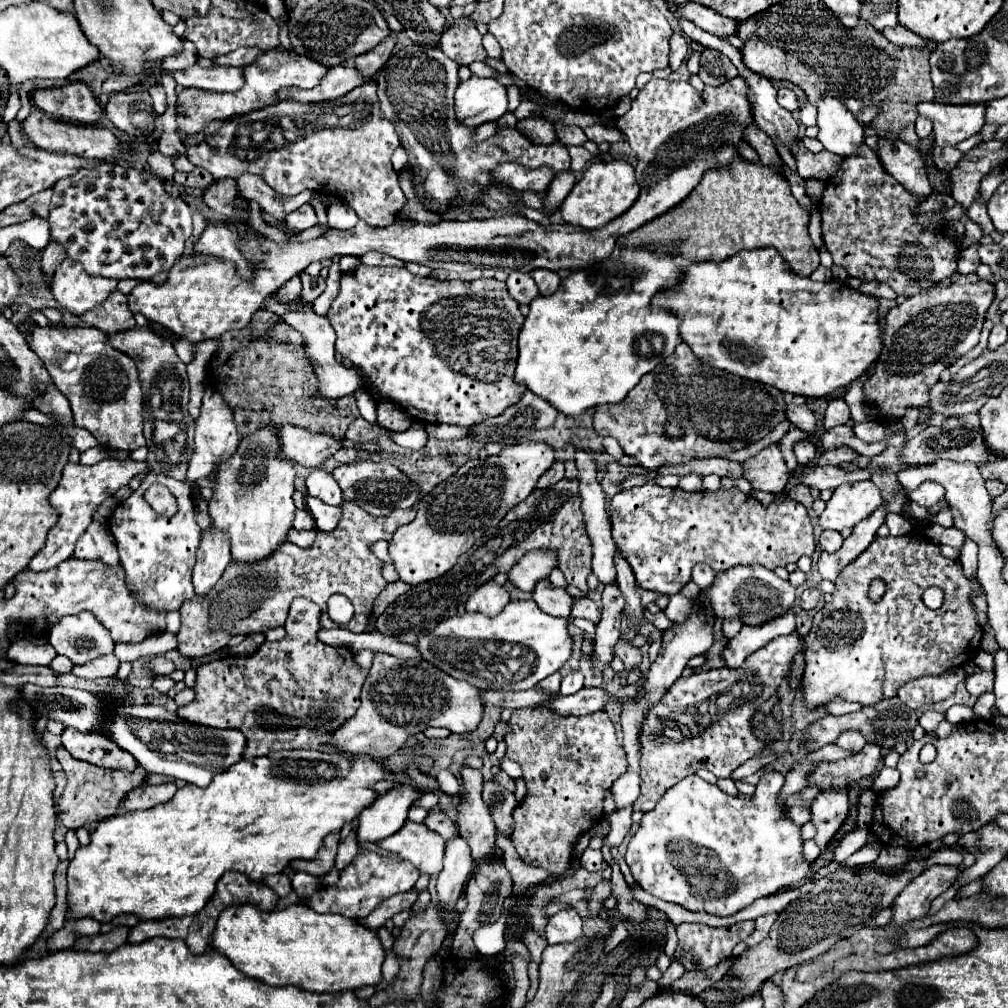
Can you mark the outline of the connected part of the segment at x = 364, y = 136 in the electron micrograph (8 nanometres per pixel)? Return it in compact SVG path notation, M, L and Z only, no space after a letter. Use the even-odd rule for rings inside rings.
M368 81L366 85L350 91L348 95L336 101L324 103L296 103L284 101L274 107L266 107L262 111L252 111L240 115L222 129L208 133L200 145L186 147L186 157L202 169L208 169L214 179L236 179L240 173L260 175L276 193L296 195L304 189L310 189L320 195L340 197L344 199L356 215L366 221L370 227L388 227L394 223L396 211L404 207L404 193L398 185L398 175L390 165L390 157L400 145L398 133L394 125L382 117L380 101L376 95L376 81Z

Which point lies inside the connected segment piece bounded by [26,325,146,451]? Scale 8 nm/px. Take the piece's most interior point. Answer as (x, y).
(102, 385)

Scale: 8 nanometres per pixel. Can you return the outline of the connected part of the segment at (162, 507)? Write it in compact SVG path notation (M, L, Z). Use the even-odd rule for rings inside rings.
M152 485L148 491L146 491L146 501L152 505L152 509L160 515L166 515L166 517L172 517L176 511L178 511L178 505L176 505L176 499L172 497L172 493L164 487L164 485Z

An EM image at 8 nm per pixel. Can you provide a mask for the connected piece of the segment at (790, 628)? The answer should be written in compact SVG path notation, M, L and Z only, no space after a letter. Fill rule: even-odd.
M794 611L784 613L784 617L776 617L776 621L766 621L766 625L744 625L738 635L734 635L728 643L728 647L724 649L724 659L728 667L740 667L744 663L744 659L764 647L768 641L794 633L796 629L796 615Z

